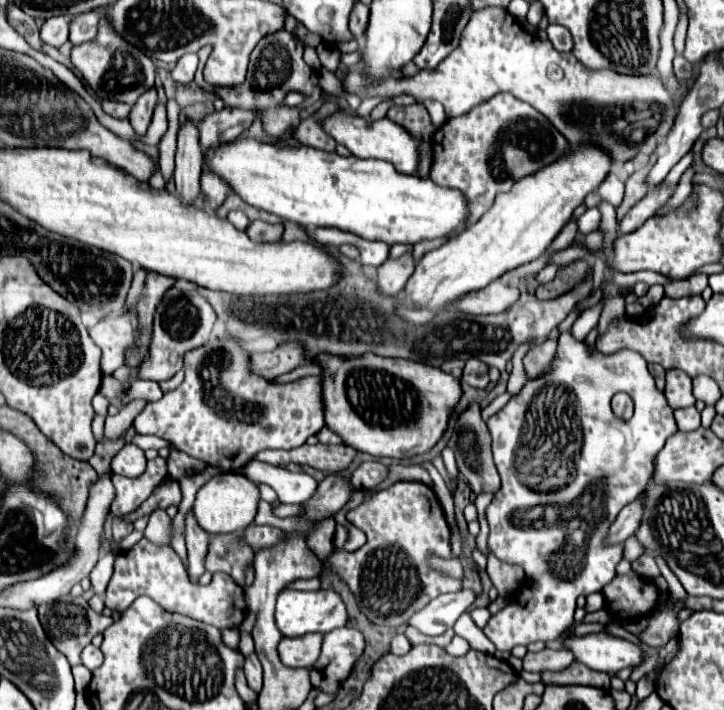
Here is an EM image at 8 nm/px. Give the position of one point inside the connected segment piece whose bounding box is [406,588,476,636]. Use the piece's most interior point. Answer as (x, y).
(434, 619)

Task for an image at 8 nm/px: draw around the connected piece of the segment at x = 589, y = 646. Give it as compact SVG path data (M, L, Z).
M572 630L564 638L564 646L578 662L598 672L616 674L626 666L638 666L642 662L642 652L636 644L612 634L578 636Z

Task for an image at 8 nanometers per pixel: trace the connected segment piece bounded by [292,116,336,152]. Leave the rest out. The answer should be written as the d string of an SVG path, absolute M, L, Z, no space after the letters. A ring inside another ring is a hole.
M310 116L306 120L302 120L298 124L298 130L294 130L292 134L294 140L318 148L318 150L326 150L326 152L334 152L334 138L330 138L318 124L318 116Z

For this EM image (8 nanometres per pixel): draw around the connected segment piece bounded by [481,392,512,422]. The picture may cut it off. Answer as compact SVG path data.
M504 392L504 394L500 394L498 398L494 398L487 407L481 409L482 419L486 422L490 416L498 412L504 404L508 402L508 398L510 398L510 396L512 396L510 392Z

